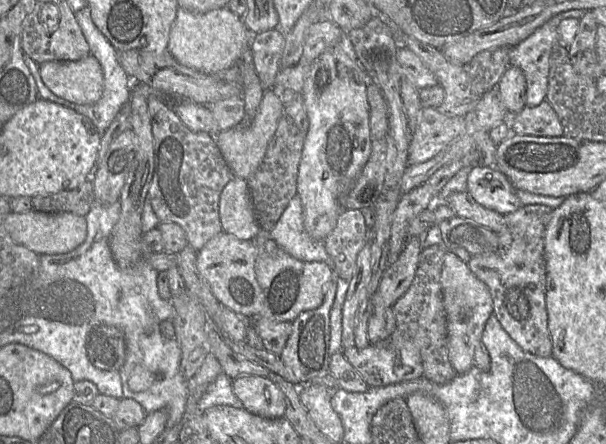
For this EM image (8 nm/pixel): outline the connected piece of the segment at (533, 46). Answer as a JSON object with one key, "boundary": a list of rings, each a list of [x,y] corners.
{"boundary":[[[557,16],[511,47],[509,63],[519,67],[526,78],[526,106],[536,107],[546,100],[549,58],[553,46],[560,43]]]}

